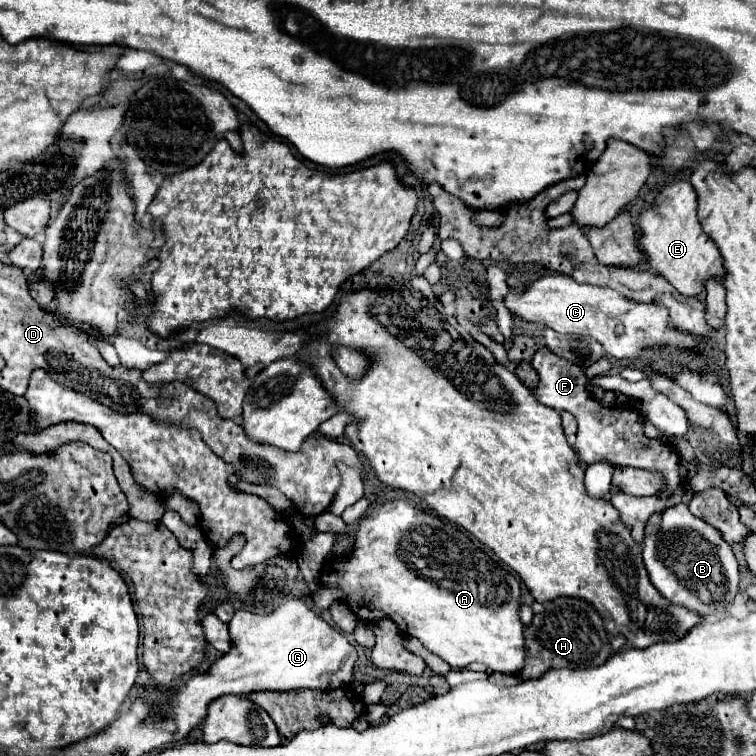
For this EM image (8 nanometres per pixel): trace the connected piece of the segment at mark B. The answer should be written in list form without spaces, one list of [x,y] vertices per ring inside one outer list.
[[[682,503],[662,513],[658,531],[644,535],[642,547],[652,585],[672,603],[710,615],[714,611],[724,611],[738,593],[740,573],[730,545],[722,539],[718,529],[694,517]]]

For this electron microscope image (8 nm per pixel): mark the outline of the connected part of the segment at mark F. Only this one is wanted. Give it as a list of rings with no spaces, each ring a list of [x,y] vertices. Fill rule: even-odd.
[[[540,347],[534,353],[532,367],[540,375],[540,383],[534,391],[534,397],[552,409],[568,411],[576,417],[576,421],[578,421],[576,449],[578,449],[578,455],[584,461],[584,465],[606,461],[612,465],[626,465],[626,467],[642,467],[642,469],[660,471],[664,475],[664,481],[668,487],[668,491],[662,493],[660,499],[666,499],[674,493],[674,489],[680,485],[678,471],[674,471],[674,465],[664,465],[664,457],[674,461],[678,457],[678,453],[670,445],[662,445],[656,439],[648,439],[644,435],[644,417],[638,411],[626,407],[626,405],[614,405],[610,409],[602,407],[586,391],[586,381],[588,381],[586,371],[582,367],[568,363],[566,359],[554,355],[548,347]]]

